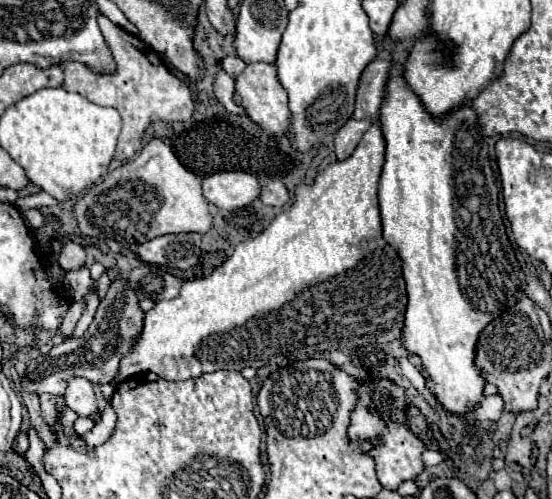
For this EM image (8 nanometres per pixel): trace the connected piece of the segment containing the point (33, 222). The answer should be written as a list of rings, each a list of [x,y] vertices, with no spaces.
[[[25,210],[23,220],[29,228],[41,228],[43,226],[43,216],[41,216],[39,210]]]

